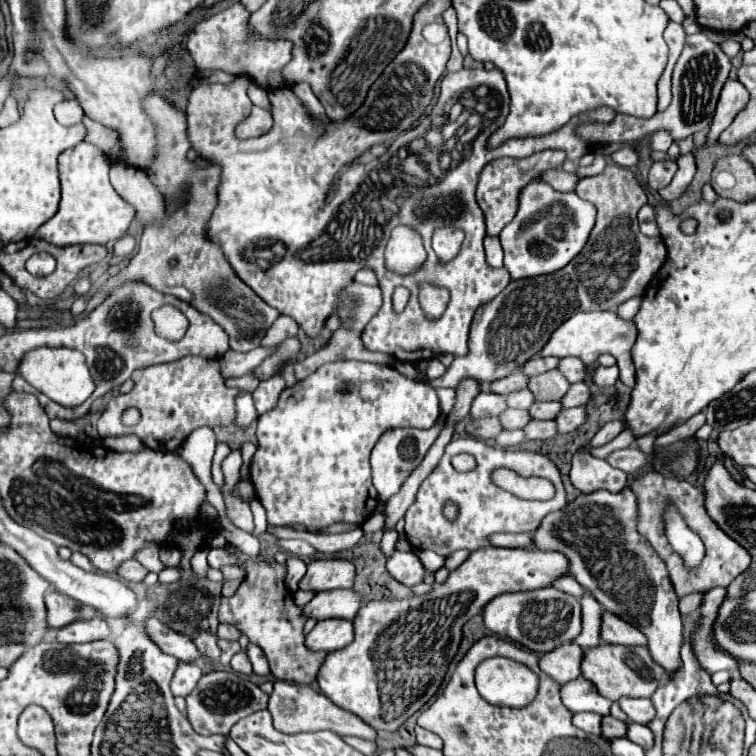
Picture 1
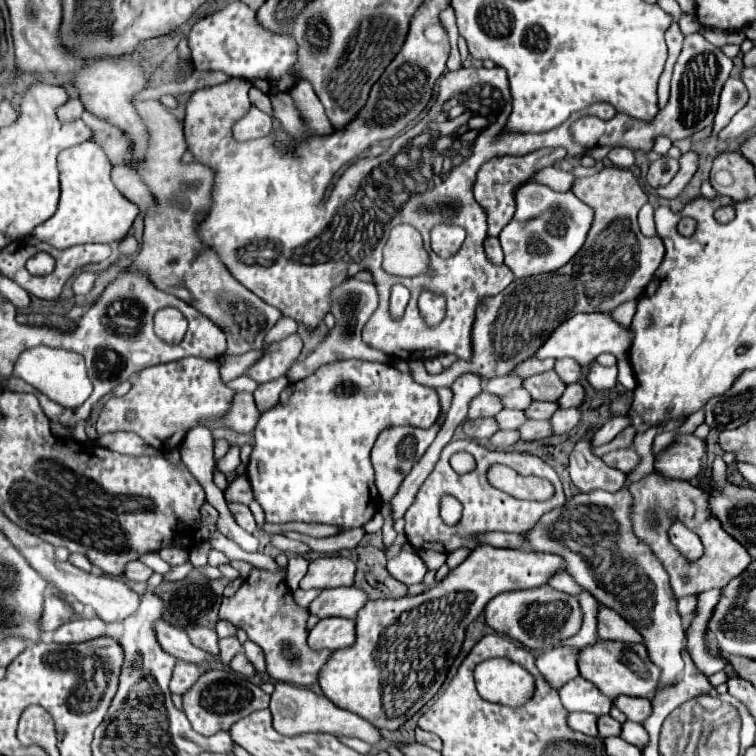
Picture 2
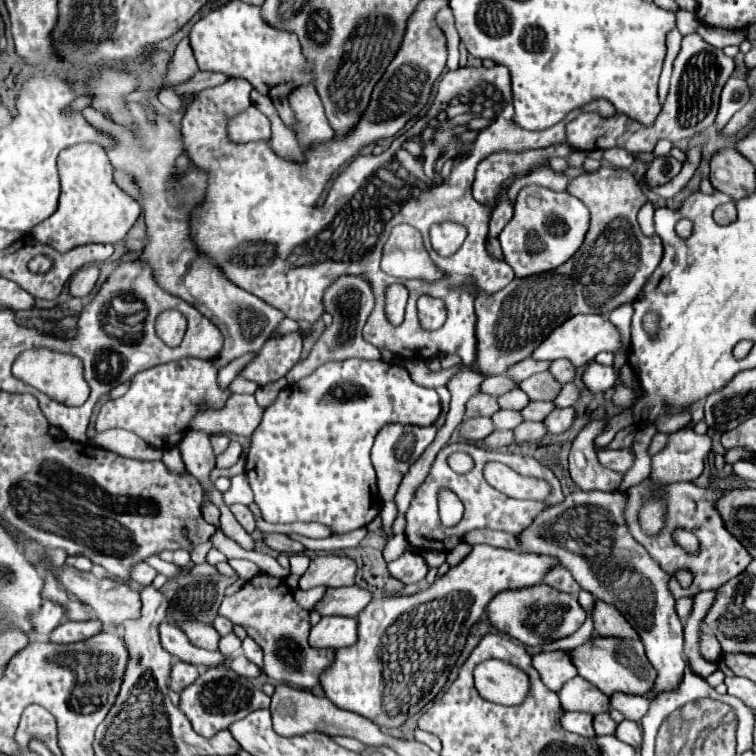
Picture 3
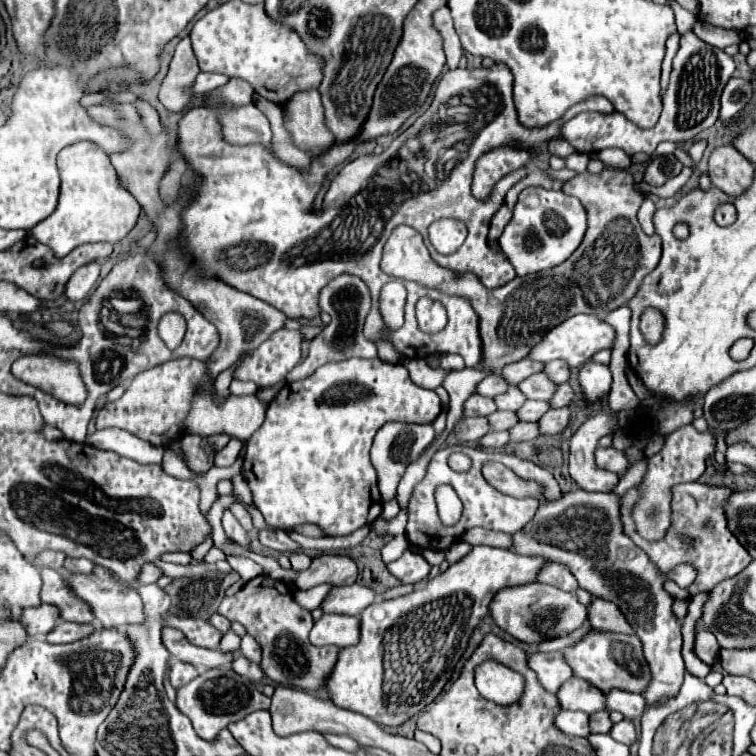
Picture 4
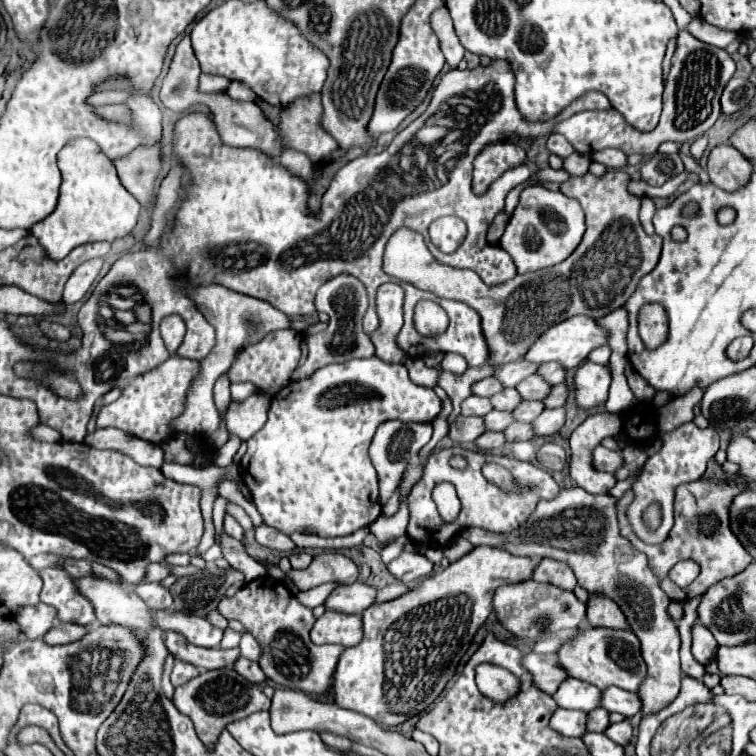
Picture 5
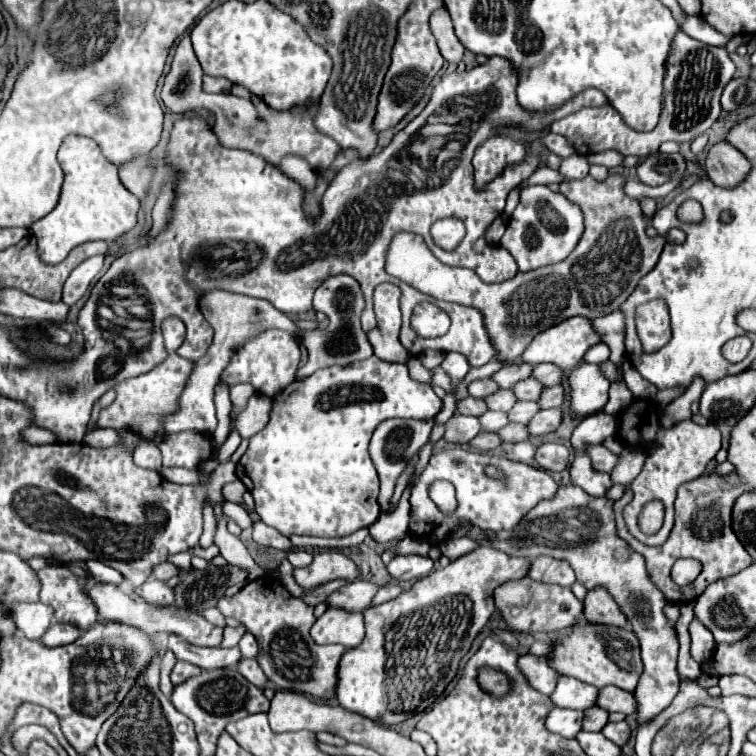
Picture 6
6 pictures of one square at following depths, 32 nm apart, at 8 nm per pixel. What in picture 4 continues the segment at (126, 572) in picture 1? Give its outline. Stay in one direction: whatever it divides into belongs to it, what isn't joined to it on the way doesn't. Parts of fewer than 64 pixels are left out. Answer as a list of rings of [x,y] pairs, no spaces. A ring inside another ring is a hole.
[[[144,564],[138,580],[140,580],[142,584],[150,584],[150,582],[156,582],[158,578],[162,578],[162,576],[164,576],[164,572],[162,572],[158,566],[154,566],[154,564]]]

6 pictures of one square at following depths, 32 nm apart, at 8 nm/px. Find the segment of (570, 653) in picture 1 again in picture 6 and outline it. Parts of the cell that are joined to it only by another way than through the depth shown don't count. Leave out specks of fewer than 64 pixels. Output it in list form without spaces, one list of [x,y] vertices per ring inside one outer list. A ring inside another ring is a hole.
[[[530,654],[520,656],[518,668],[520,672],[524,672],[524,678],[528,680],[528,684],[532,684],[532,688],[536,688],[538,692],[544,692],[546,696],[552,694],[556,686],[556,678],[560,674],[546,664],[544,656],[530,656]]]

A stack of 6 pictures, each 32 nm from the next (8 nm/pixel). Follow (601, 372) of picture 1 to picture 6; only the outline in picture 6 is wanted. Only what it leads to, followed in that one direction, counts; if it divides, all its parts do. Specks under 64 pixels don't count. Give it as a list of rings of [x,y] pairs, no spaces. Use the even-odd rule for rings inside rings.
[[[578,364],[578,368],[568,374],[568,384],[572,418],[584,418],[606,406],[610,382],[600,374],[596,364]]]

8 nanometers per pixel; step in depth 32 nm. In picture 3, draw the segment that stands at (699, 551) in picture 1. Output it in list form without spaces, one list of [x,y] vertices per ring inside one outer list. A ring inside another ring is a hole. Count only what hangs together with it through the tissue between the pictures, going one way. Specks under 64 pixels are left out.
[[[676,530],[676,532],[674,532],[674,538],[676,538],[676,542],[678,542],[686,552],[696,552],[696,550],[698,550],[698,540],[696,540],[696,536],[692,536],[690,532],[686,532],[686,530]]]

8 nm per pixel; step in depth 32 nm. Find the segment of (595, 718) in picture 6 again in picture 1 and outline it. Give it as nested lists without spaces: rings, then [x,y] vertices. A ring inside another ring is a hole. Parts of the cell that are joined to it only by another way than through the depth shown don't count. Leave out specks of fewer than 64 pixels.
[[[604,716],[602,718],[602,736],[604,738],[620,738],[626,734],[626,724],[612,718],[612,716]]]

